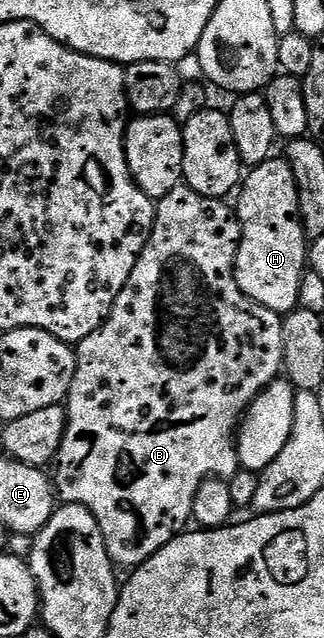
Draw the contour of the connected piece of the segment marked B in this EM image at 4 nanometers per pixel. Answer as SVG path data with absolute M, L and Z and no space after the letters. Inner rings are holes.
M187 186L171 190L171 194L156 201L157 217L153 220L149 241L135 262L135 270L131 270L131 278L127 278L127 286L123 286L119 298L115 298L115 306L105 324L75 348L77 369L67 397L69 421L55 461L55 492L64 503L82 504L84 508L91 510L91 514L99 522L107 554L113 559L114 565L122 569L125 567L125 570L136 568L190 527L195 494L206 480L232 478L238 473L235 433L254 398L283 372L285 326L282 317L267 310L267 306L247 298L247 294L239 290L233 265L237 263L237 248L241 244L241 223L237 221L236 211L230 205L228 208L225 203L224 199L207 198Z

